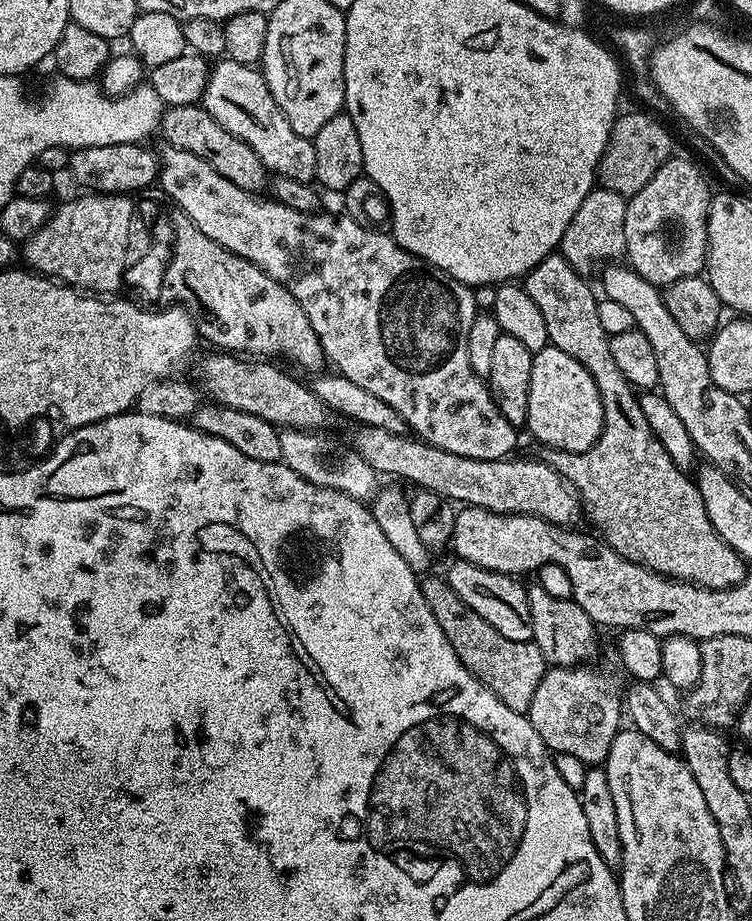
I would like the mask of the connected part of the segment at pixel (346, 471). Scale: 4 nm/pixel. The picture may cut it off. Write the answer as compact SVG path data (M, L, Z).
M290 428L280 432L282 442L282 454L280 460L287 468L294 470L306 482L314 482L314 486L322 486L330 490L338 490L350 498L368 502L376 496L378 492L378 473L368 465L358 454L351 443L335 440L332 436L327 436L324 430L301 430Z

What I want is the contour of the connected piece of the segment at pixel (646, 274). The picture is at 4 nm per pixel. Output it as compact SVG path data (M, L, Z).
M670 158L628 200L626 210L626 260L630 267L646 282L657 286L667 286L682 278L699 276L708 263L708 207L712 201L704 176L688 160Z

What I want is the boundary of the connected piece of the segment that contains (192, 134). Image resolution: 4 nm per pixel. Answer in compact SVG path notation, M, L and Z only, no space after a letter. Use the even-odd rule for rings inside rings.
M199 103L165 107L158 132L159 135L164 135L164 144L184 148L190 154L198 154L202 162L210 162L210 166L214 166L214 170L218 170L222 178L230 178L230 182L234 182L234 186L242 190L260 194L263 188L265 191L269 187L270 173L262 158L258 158L258 154L254 154L254 150L246 146L242 138L230 134L230 130L226 130L226 126L221 126L219 122L214 122L211 114Z

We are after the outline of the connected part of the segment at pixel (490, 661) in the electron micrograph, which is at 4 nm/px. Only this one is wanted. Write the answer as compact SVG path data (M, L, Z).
M443 575L423 577L420 580L422 598L426 598L426 606L430 606L430 614L438 621L438 626L442 626L442 634L454 646L454 654L482 682L491 690L496 697L510 710L527 713L530 702L534 698L534 690L538 690L538 682L542 682L546 665L542 650L531 640L526 642L514 642L514 638L502 638L486 618L478 618L458 594L449 586L447 579Z

